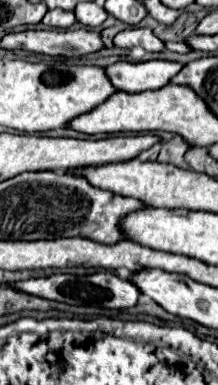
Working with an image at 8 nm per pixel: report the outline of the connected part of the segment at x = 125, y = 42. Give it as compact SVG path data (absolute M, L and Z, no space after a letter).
M126 29L114 37L114 45L120 49L144 47L146 51L162 51L164 43L150 31L150 29Z

